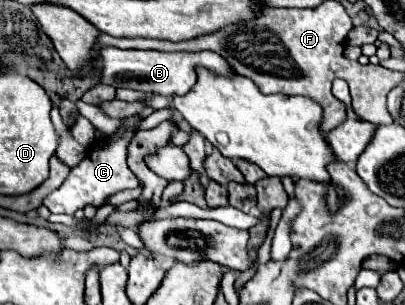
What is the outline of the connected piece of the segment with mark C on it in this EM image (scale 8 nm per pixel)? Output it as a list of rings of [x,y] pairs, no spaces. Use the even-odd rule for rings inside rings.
[[[130,116],[122,122],[122,126],[110,138],[106,138],[104,142],[102,140],[94,142],[88,148],[82,162],[70,170],[64,184],[44,198],[44,206],[52,214],[74,214],[78,208],[84,208],[86,204],[102,206],[110,194],[116,194],[126,188],[136,188],[140,182],[126,164],[126,148],[128,148],[128,142],[132,140],[132,136],[138,132],[136,124],[140,124],[140,122],[142,122],[140,116]]]

